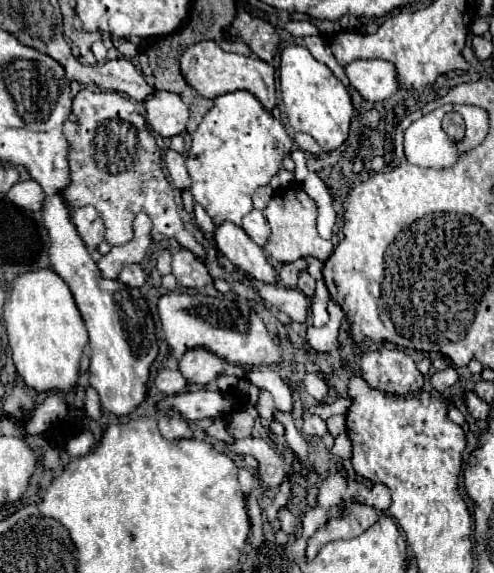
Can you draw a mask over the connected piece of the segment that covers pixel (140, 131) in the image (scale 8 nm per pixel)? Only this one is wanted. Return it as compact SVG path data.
M82 89L74 97L72 113L78 117L78 123L64 123L64 137L70 143L70 185L62 191L64 201L70 207L96 207L106 225L108 245L128 243L134 237L132 221L140 211L144 211L152 219L150 235L154 243L176 239L182 247L190 247L198 257L204 257L202 245L194 241L182 225L172 187L162 171L160 147L136 105L120 93Z

